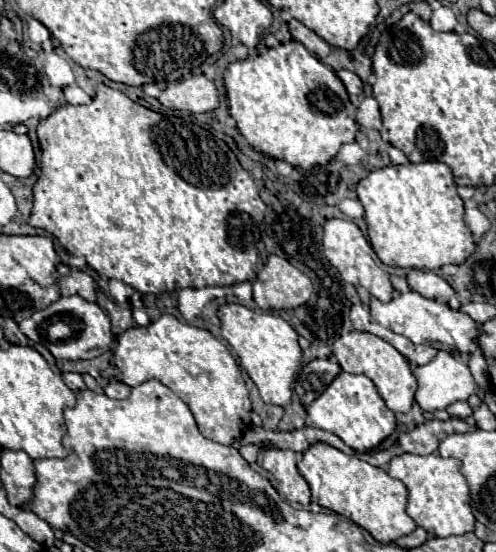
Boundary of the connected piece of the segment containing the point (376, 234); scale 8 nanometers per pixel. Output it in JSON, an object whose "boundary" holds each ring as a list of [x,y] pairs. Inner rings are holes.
{"boundary":[[[422,161],[422,163],[406,163],[406,165],[390,165],[372,171],[358,183],[358,199],[364,207],[364,217],[368,223],[368,239],[378,259],[384,265],[394,267],[412,267],[412,269],[440,269],[446,263],[464,263],[472,251],[476,251],[476,243],[472,239],[470,229],[464,223],[464,203],[456,193],[456,183],[452,171],[446,163],[440,161]]]}

